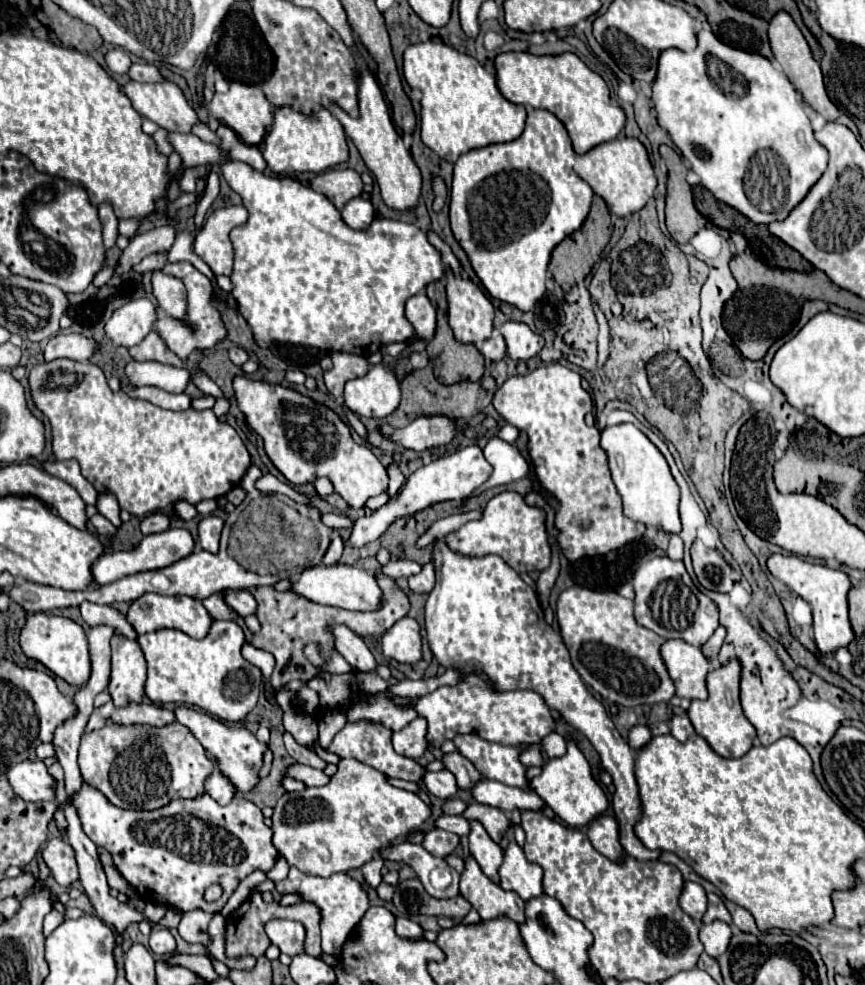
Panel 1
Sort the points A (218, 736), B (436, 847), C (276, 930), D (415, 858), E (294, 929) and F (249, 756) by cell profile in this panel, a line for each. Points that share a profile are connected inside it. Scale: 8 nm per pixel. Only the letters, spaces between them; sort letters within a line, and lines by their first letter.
A F
B
C E
D

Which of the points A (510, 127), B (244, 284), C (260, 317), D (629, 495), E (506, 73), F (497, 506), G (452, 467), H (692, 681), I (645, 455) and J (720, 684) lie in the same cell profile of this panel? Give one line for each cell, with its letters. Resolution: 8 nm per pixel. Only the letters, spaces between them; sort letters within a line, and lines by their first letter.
A
B C
D I
E
F
G
H
J

